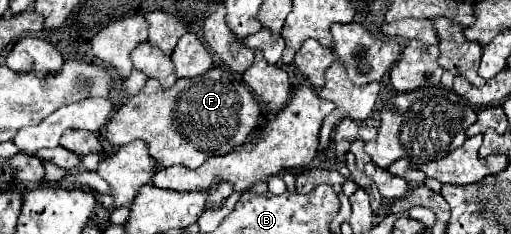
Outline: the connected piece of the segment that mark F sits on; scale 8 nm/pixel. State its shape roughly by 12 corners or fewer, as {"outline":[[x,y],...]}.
{"outline":[[227,67],[157,79],[107,139],[197,169],[243,145],[261,105]]}

